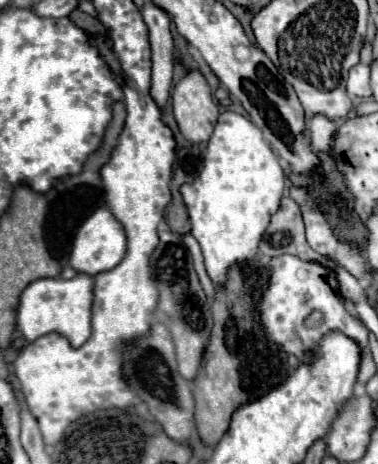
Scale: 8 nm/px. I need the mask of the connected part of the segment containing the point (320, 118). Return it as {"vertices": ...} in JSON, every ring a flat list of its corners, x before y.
{"vertices":[[315,114,309,122,311,130,311,146,317,152,329,152,335,144,335,134,337,134,337,124,329,120,323,114]]}

